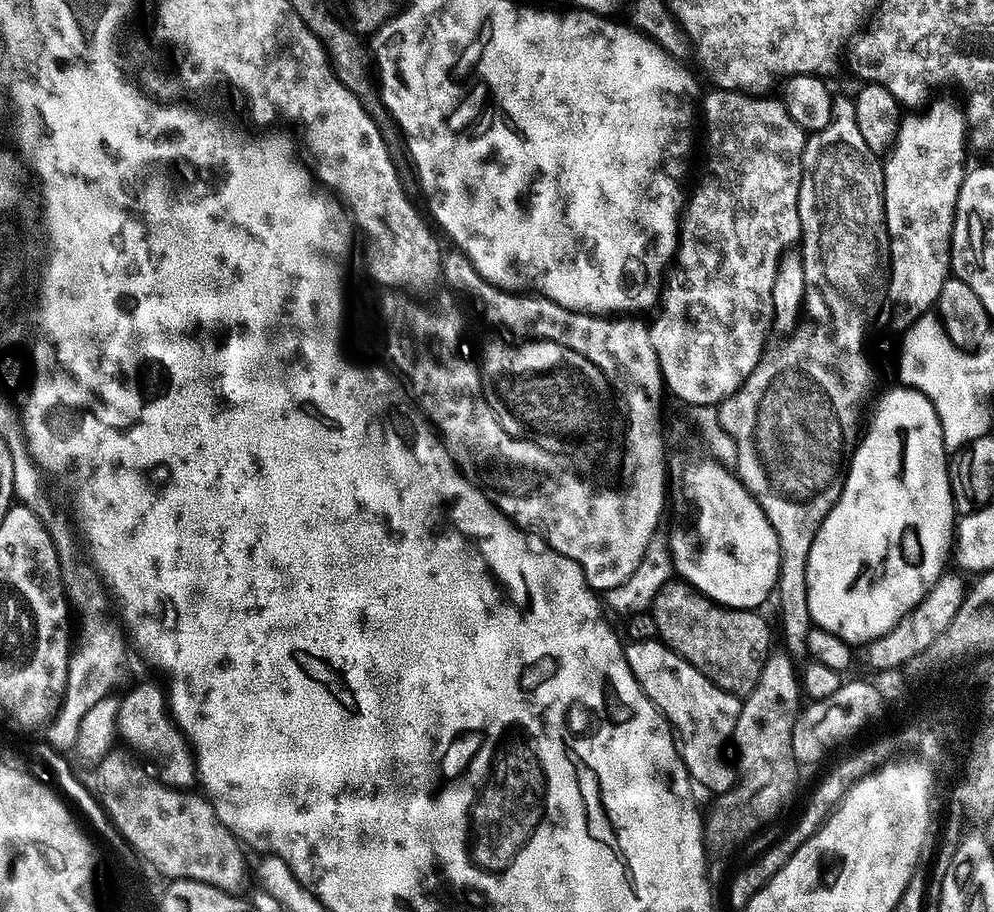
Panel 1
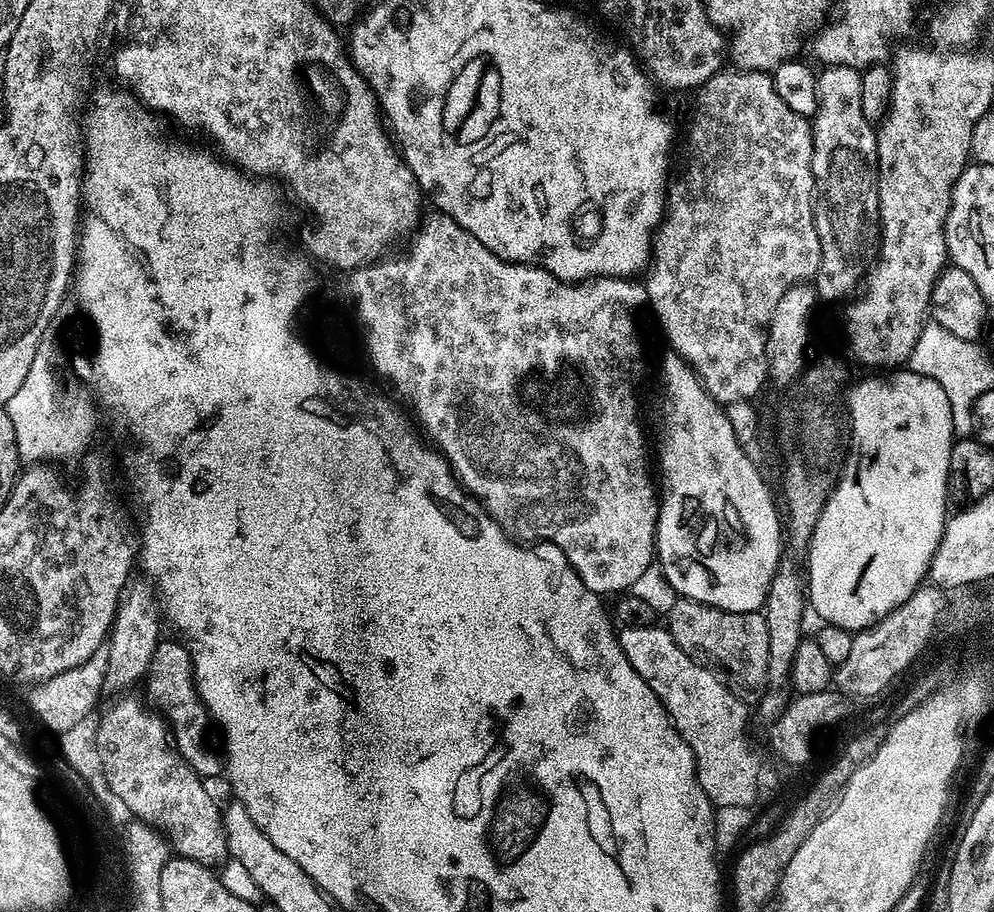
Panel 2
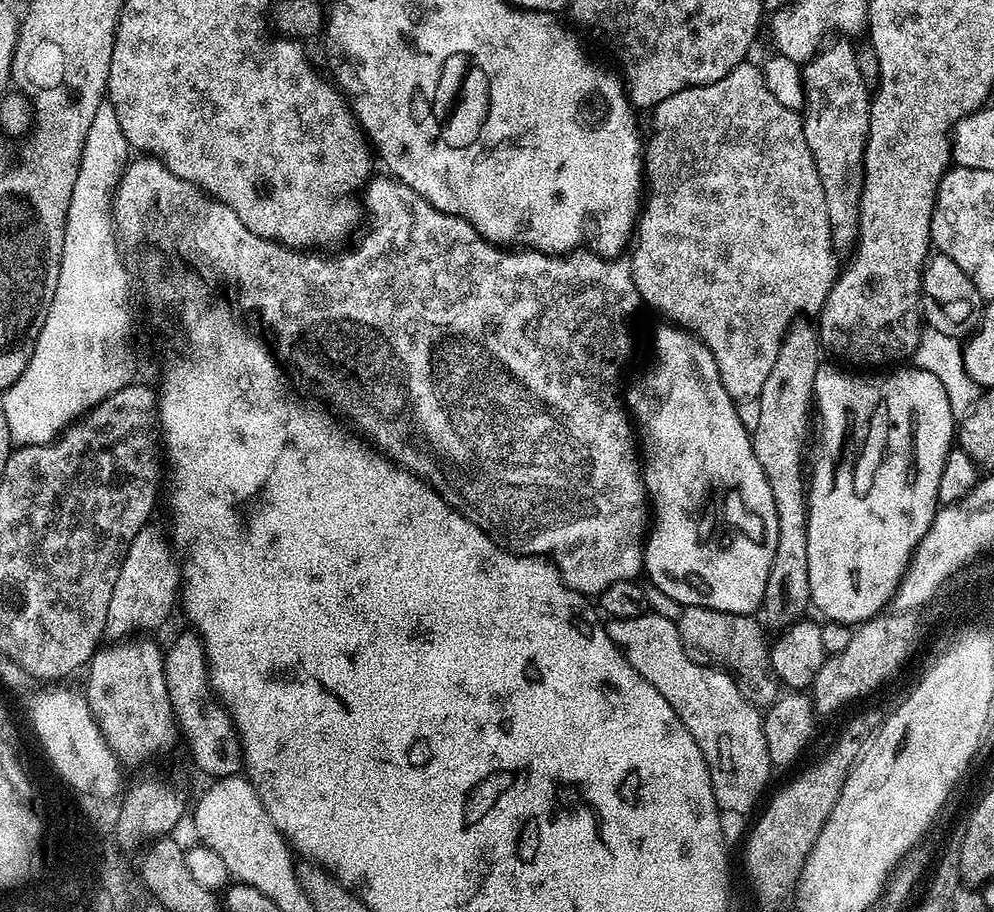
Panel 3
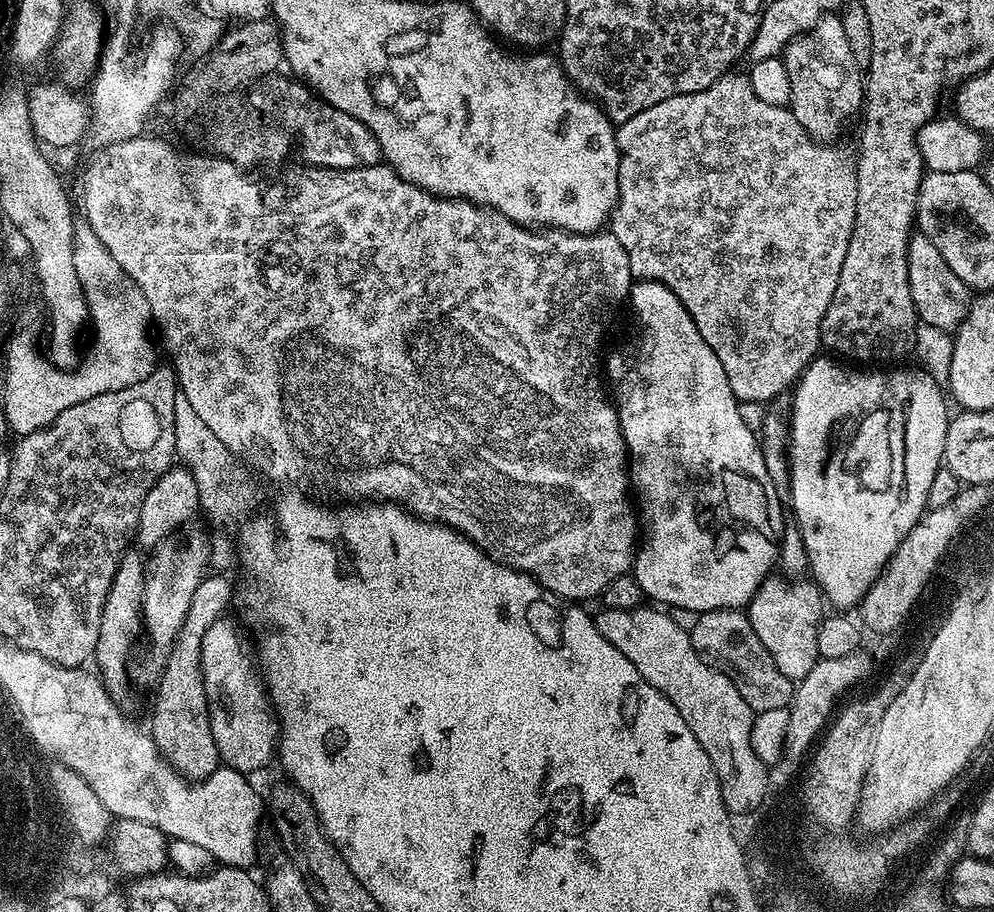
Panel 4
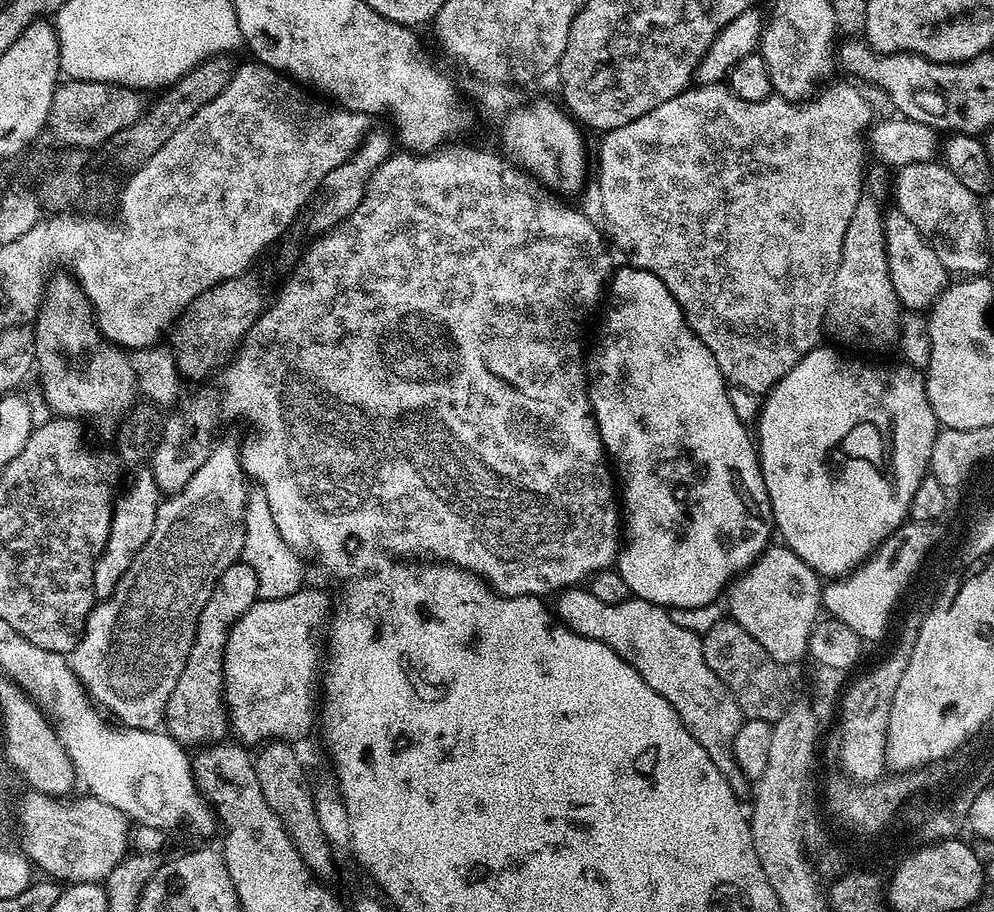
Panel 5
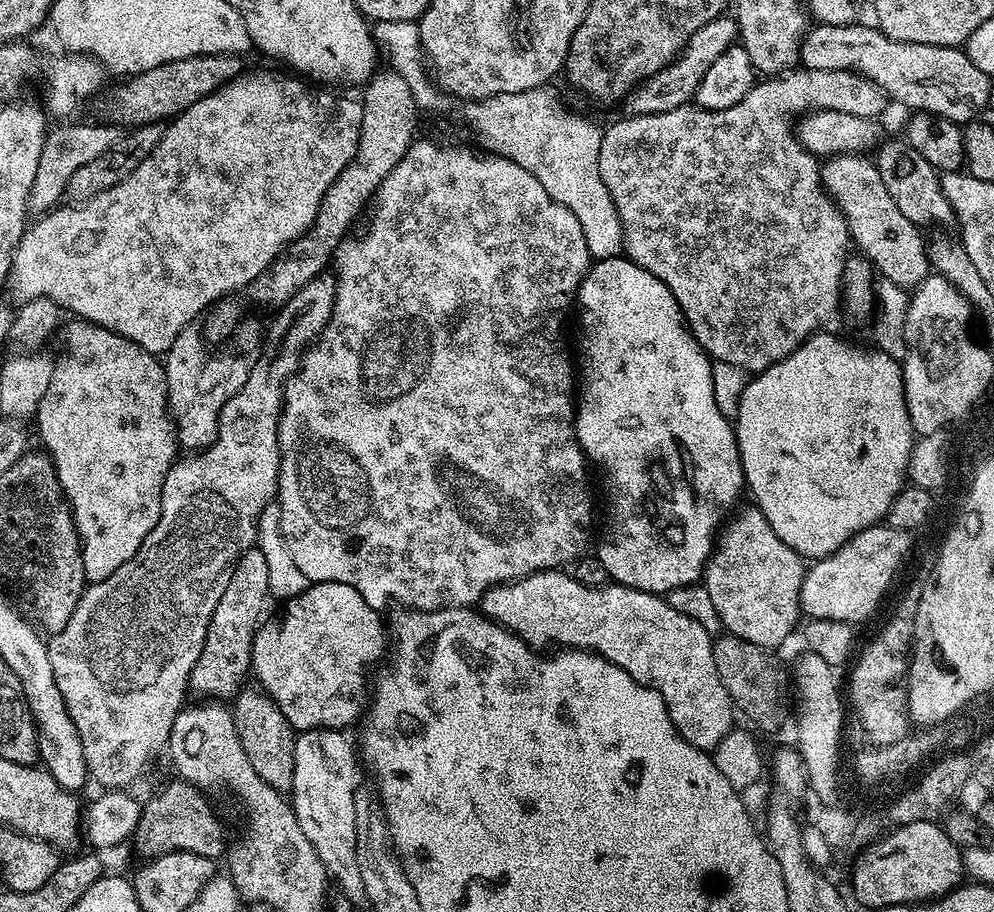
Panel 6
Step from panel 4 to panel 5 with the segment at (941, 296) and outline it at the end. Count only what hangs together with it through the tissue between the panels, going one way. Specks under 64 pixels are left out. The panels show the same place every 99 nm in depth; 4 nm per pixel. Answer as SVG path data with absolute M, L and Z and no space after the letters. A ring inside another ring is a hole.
M892 210L884 217L884 241L886 258L890 266L890 282L894 282L894 294L898 294L901 309L912 314L924 314L931 309L935 300L949 287L950 273L942 266L938 254L925 238L899 210Z

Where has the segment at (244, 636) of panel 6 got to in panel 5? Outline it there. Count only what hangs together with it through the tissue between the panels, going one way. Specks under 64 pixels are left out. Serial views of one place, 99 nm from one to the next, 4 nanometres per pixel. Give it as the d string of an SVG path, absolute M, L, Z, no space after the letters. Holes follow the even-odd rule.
M237 562L229 566L220 575L210 598L202 606L190 652L182 666L182 672L178 674L178 682L174 682L174 690L170 690L164 711L163 727L168 735L173 736L175 740L183 741L185 739L184 732L200 732L205 745L225 739L224 731L227 733L230 728L224 702L224 647L226 646L226 638L230 634L234 622L238 622L238 618L242 618L242 614L246 614L246 610L250 610L250 606L258 599L258 594L258 574L250 565Z

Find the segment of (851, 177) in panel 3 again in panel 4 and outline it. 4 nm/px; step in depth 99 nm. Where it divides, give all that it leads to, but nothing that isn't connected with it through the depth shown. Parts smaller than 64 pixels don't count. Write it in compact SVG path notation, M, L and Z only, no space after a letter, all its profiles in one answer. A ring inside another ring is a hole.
M825 14L810 29L802 32L784 48L782 59L786 66L786 75L790 78L790 110L794 118L812 135L812 139L821 142L832 142L844 128L844 120L859 113L864 106L864 82L862 70L854 62L854 54L850 54L850 45L839 15Z

